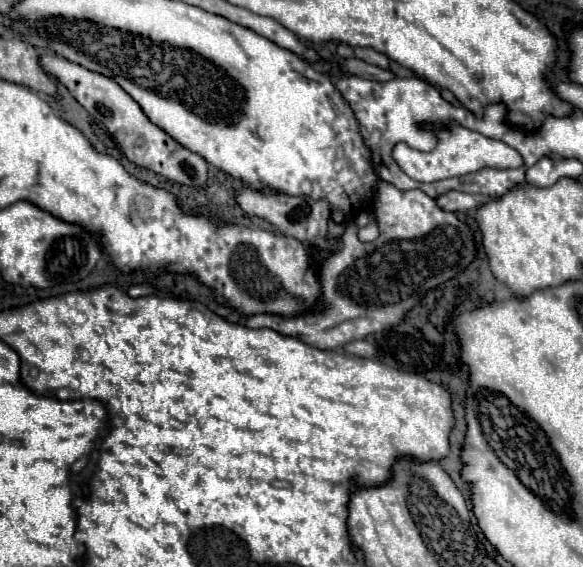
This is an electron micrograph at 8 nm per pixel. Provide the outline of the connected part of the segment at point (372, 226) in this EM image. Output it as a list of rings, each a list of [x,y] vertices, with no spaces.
[[[376,220],[358,230],[358,238],[362,242],[371,242],[379,236],[379,229]]]

